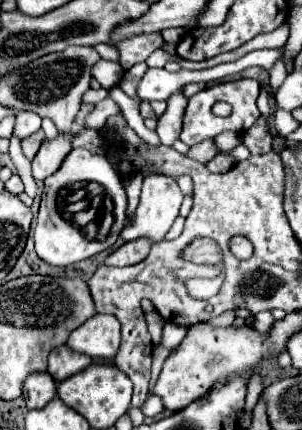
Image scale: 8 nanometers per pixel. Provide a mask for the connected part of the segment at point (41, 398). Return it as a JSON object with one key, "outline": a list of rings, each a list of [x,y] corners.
{"outline":[[[35,372],[35,374],[27,376],[25,386],[23,386],[23,398],[25,398],[25,404],[29,410],[45,406],[55,396],[57,396],[57,384],[47,372],[43,372],[43,374]]]}

